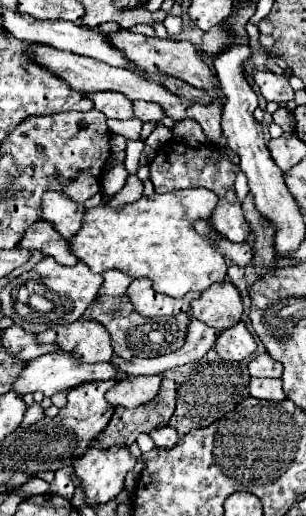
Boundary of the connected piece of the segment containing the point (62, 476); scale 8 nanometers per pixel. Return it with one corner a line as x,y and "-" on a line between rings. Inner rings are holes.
63,467
63,469
55,471
55,479
53,479
51,487
49,487
51,493
61,495
61,497
65,497
65,499
71,499
71,497
73,497
73,491
75,491
75,485
73,485
73,481
71,481
71,475
73,475
71,467

